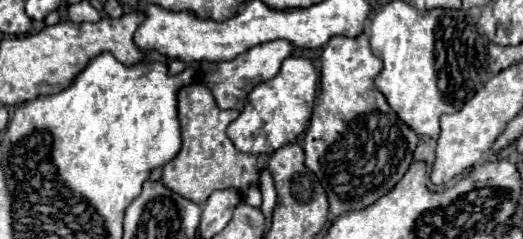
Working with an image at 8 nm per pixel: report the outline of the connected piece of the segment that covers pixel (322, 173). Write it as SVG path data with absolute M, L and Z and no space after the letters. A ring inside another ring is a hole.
M366 35L354 39L332 37L324 47L320 61L320 97L316 99L310 127L304 133L306 167L314 171L320 183L324 185L330 203L330 213L340 215L372 205L372 201L378 201L400 181L400 177L404 177L408 165L412 163L412 153L418 145L418 135L398 119L398 115L386 103L384 95L374 87L374 79L382 71L382 61L374 57Z

